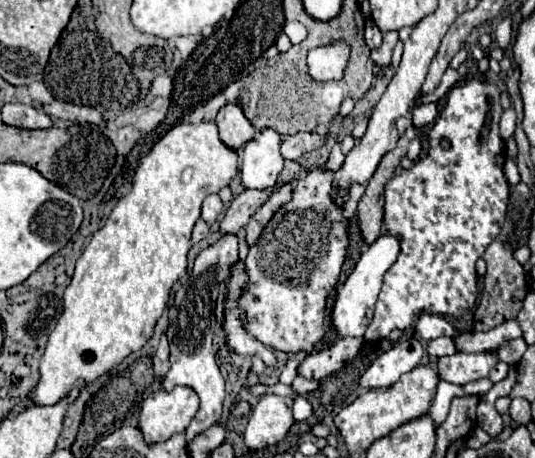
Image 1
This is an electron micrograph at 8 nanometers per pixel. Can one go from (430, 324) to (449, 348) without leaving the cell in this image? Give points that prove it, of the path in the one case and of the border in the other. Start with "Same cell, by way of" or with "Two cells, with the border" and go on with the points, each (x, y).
Two cells, with the border (428, 342), (432, 341), (433, 339), (438, 339), (439, 337), (444, 336), (453, 338)

